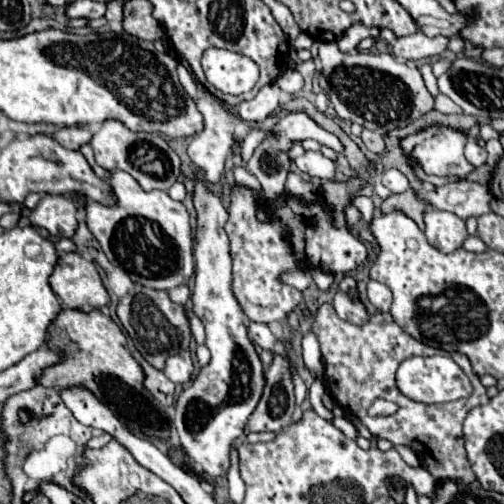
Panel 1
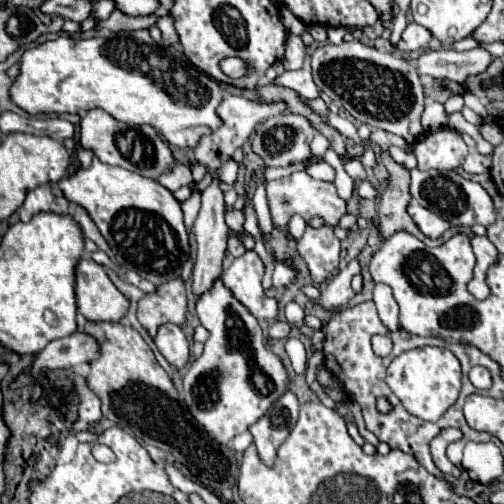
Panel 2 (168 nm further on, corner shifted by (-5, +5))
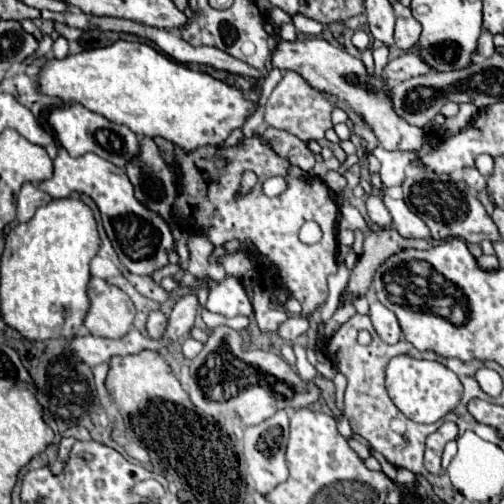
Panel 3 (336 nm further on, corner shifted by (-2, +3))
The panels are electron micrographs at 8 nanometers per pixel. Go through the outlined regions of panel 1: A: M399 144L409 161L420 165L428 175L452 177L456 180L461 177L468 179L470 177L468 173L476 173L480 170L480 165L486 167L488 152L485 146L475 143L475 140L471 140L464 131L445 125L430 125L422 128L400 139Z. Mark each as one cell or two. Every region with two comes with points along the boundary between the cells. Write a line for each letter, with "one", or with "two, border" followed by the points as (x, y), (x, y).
A: two, border (470, 139), (464, 147), (464, 156), (476, 170)

